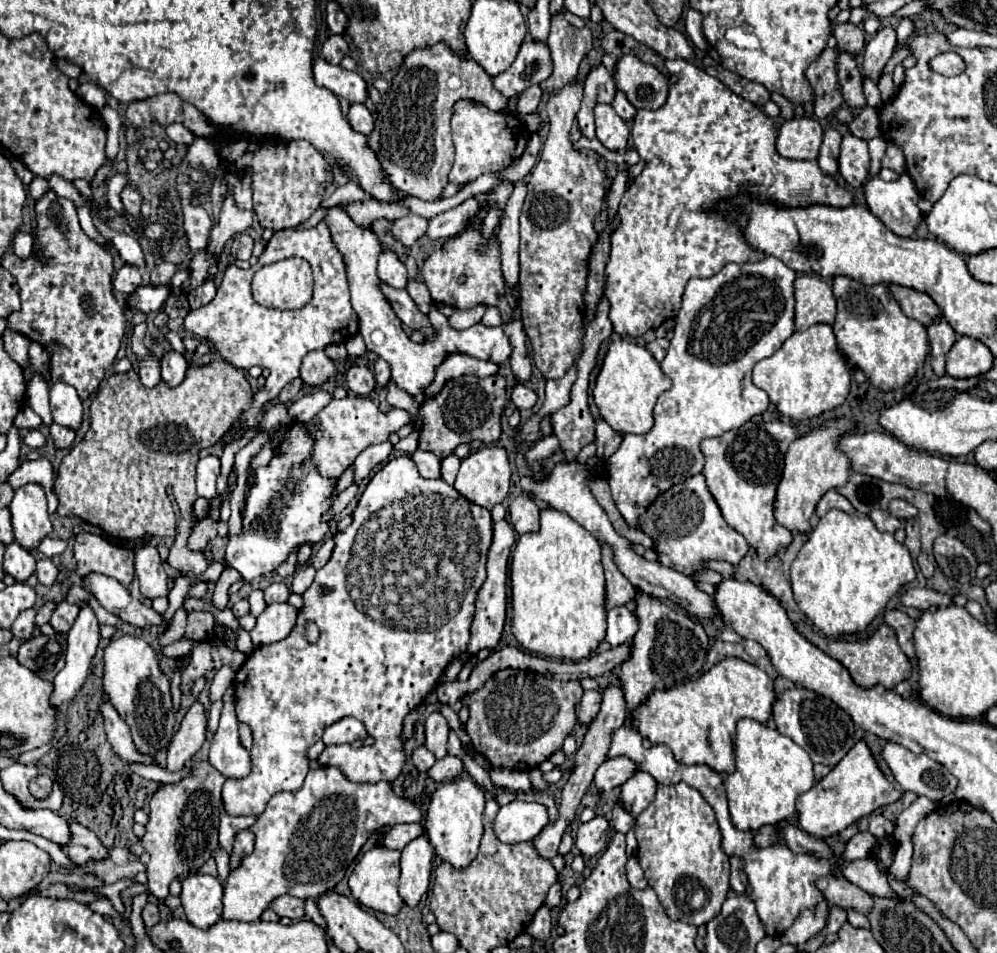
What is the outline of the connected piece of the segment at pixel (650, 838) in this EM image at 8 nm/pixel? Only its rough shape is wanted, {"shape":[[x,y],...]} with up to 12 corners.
{"shape":[[660,785],[638,861],[666,915],[714,919],[730,889],[714,809]]}

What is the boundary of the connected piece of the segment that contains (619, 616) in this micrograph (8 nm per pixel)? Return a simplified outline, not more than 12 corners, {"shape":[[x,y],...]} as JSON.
{"shape":[[626,607],[608,611],[606,641],[616,647],[638,631],[636,615]]}

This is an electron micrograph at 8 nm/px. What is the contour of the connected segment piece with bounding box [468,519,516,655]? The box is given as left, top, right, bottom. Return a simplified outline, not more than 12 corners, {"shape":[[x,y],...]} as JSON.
{"shape":[[494,523],[488,579],[476,599],[468,653],[494,649],[506,615],[508,557],[516,535]]}

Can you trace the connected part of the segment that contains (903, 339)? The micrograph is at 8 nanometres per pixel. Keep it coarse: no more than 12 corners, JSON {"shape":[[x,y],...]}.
{"shape":[[834,277],[832,325],[848,363],[882,391],[924,367],[926,327],[876,293]]}

